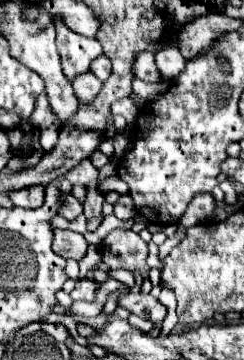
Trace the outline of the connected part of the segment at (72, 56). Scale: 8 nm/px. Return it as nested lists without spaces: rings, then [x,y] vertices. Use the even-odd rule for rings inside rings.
[[[55,18],[57,30],[57,48],[63,62],[63,72],[69,80],[73,80],[79,72],[87,72],[91,60],[103,54],[101,44],[95,38],[85,38],[71,32],[61,18]]]

